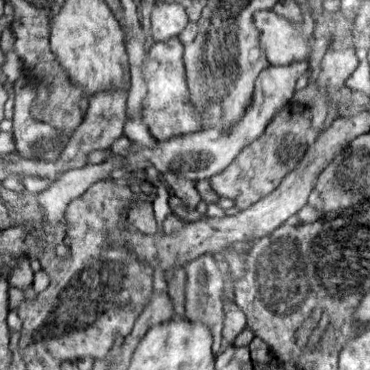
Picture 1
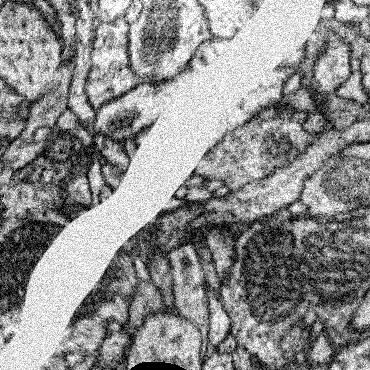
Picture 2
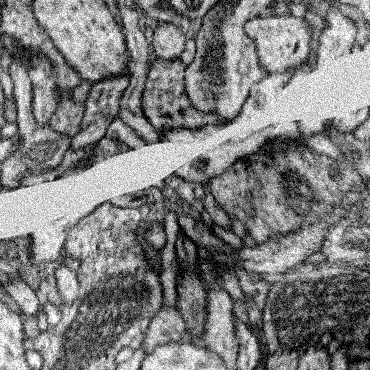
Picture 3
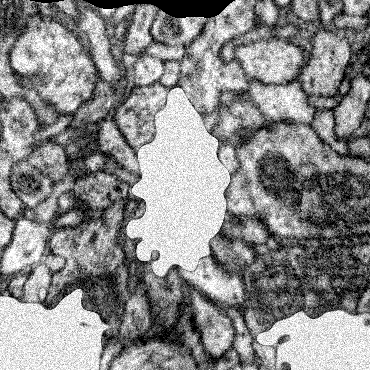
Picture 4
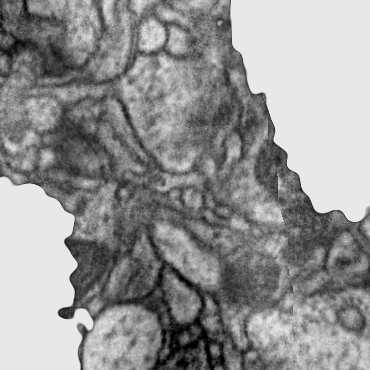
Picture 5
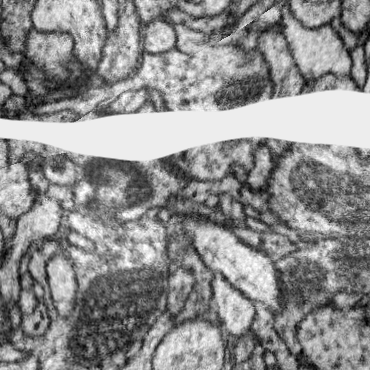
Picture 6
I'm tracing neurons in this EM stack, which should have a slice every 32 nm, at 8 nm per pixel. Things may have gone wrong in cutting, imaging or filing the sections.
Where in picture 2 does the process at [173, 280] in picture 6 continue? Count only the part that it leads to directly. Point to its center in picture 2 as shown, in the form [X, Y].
[149, 300]

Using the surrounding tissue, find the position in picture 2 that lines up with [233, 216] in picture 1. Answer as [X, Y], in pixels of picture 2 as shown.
[221, 196]

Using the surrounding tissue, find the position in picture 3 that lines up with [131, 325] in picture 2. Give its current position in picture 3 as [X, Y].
[142, 354]

